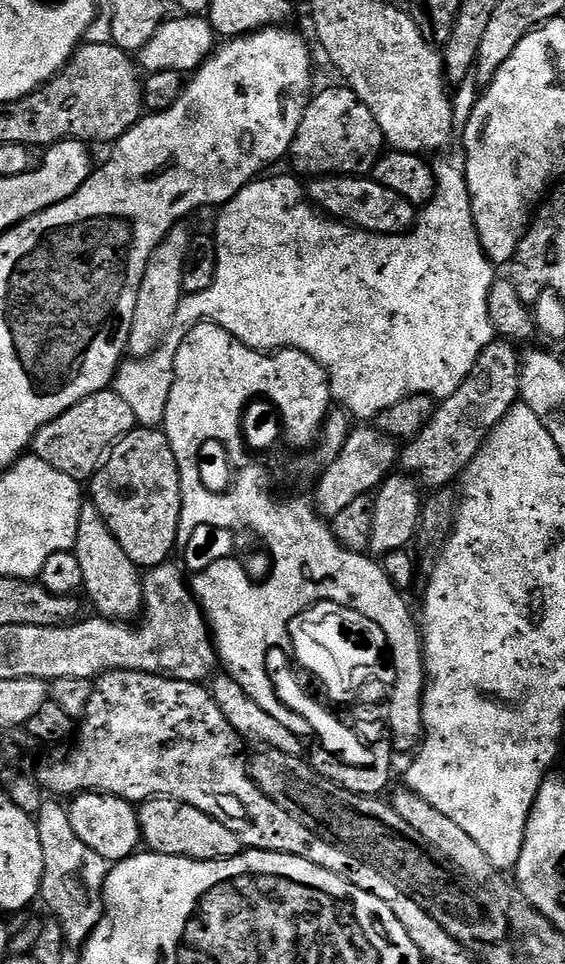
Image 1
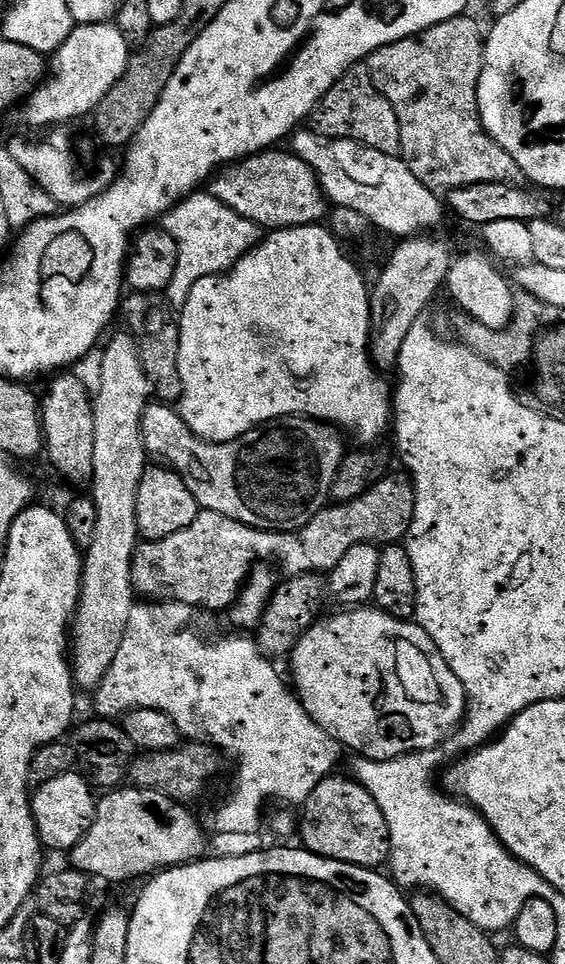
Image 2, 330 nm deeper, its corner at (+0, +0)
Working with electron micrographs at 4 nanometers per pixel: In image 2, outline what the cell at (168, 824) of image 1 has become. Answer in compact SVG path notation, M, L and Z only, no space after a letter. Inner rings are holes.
M121 786L115 790L105 791L97 799L96 813L90 830L86 830L82 842L78 842L78 846L72 848L71 867L89 878L97 876L100 880L120 884L123 880L134 879L135 876L147 877L165 868L179 868L182 864L191 864L201 859L206 852L204 828L188 808L191 807L185 806L181 801L171 800L162 794L152 792L149 788Z

